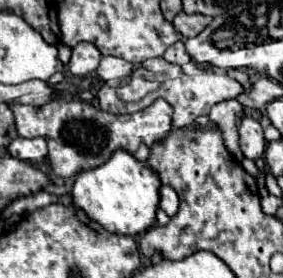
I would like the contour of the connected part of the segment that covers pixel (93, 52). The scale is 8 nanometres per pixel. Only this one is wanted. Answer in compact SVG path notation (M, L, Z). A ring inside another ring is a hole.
M79 43L71 51L71 59L67 67L73 75L89 75L99 67L99 61L101 61L101 53L95 49L95 45Z

